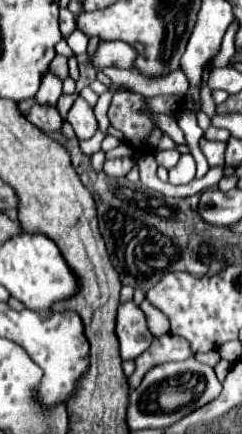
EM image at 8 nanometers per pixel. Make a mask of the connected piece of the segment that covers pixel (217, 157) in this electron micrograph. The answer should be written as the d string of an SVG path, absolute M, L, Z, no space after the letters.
M201 139L201 151L205 153L207 161L211 167L221 167L223 165L223 151L225 151L225 143L219 143L219 141L207 141L207 139Z

